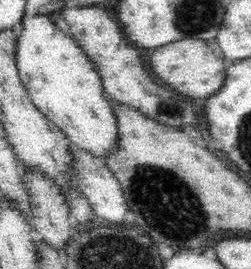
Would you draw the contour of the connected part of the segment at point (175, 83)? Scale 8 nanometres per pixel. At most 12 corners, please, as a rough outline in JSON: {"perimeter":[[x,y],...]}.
{"perimeter":[[217,46],[158,47],[151,72],[181,95],[211,97],[227,78]]}

